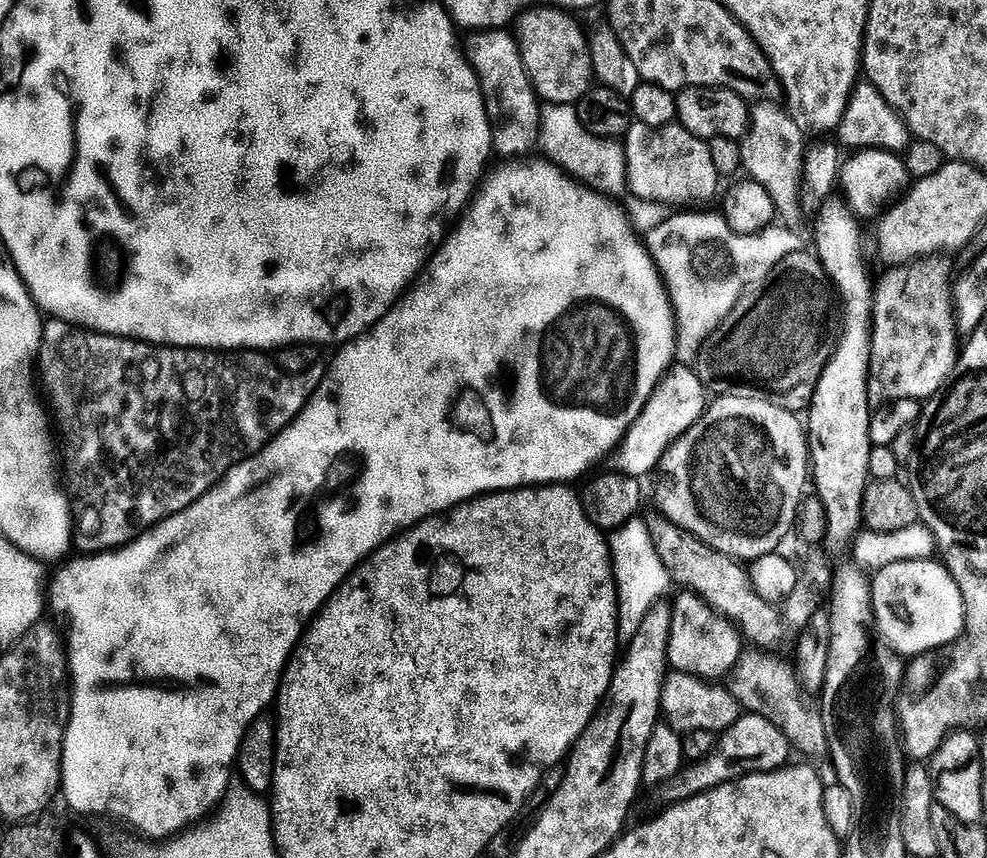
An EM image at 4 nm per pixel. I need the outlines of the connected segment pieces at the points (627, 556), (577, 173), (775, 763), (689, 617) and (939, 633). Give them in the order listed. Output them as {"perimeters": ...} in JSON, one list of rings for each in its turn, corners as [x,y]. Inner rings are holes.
{"perimeters":[[[[640,518],[625,523],[609,537],[609,551],[613,555],[613,572],[616,576],[617,600],[619,602],[619,642],[628,647],[650,611],[659,603],[672,583],[662,564],[653,540],[649,536],[647,523]]],[[[545,103],[541,107],[539,147],[542,152],[544,148],[543,155],[553,164],[599,193],[616,198],[620,191],[628,188],[628,153],[625,145],[590,134],[590,130],[582,126],[573,105]]],[[[747,713],[719,737],[717,747],[711,755],[683,769],[668,782],[663,787],[664,796],[668,800],[667,803],[683,803],[690,797],[700,796],[710,789],[732,783],[744,776],[779,771],[789,763],[790,754],[792,755],[791,744],[780,728],[760,715]]],[[[690,591],[679,594],[676,602],[673,601],[672,604],[673,626],[668,653],[669,665],[675,671],[710,682],[725,679],[744,651],[743,633],[732,620],[717,612],[698,594]]],[[[935,559],[896,561],[875,573],[872,587],[874,620],[880,623],[883,643],[893,648],[900,644],[900,612],[908,624],[920,624],[920,628],[908,628],[908,648],[921,648],[924,653],[935,653],[943,644],[952,646],[964,630],[963,596],[954,578],[943,563]],[[920,632],[920,636],[912,636]]]]}

